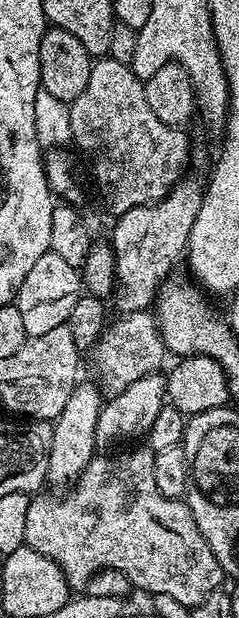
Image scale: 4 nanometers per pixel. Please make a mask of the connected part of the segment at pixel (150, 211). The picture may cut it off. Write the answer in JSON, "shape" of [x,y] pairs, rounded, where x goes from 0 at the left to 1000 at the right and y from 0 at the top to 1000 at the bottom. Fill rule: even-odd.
{"shape":[[[757,285],[732,303],[649,332],[582,332],[481,353],[460,395],[485,416],[477,482],[506,508],[615,502],[640,492],[669,463],[707,450],[736,421],[774,414],[795,367],[828,354],[828,335],[862,304],[849,291]]]}

